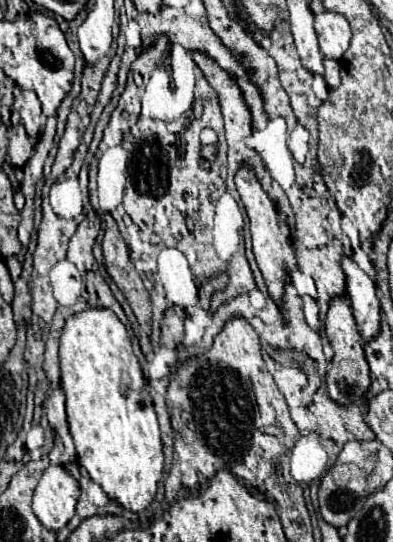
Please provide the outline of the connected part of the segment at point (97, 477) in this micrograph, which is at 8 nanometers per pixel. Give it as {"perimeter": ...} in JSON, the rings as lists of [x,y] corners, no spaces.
{"perimeter":[[[96,307],[66,319],[60,337],[60,383],[66,395],[66,413],[80,465],[86,467],[92,481],[98,483],[110,499],[116,499],[130,511],[144,511],[152,503],[158,479],[162,477],[164,453],[161,432],[158,431],[156,411],[146,391],[138,357],[132,351],[132,341],[114,311]]]}

